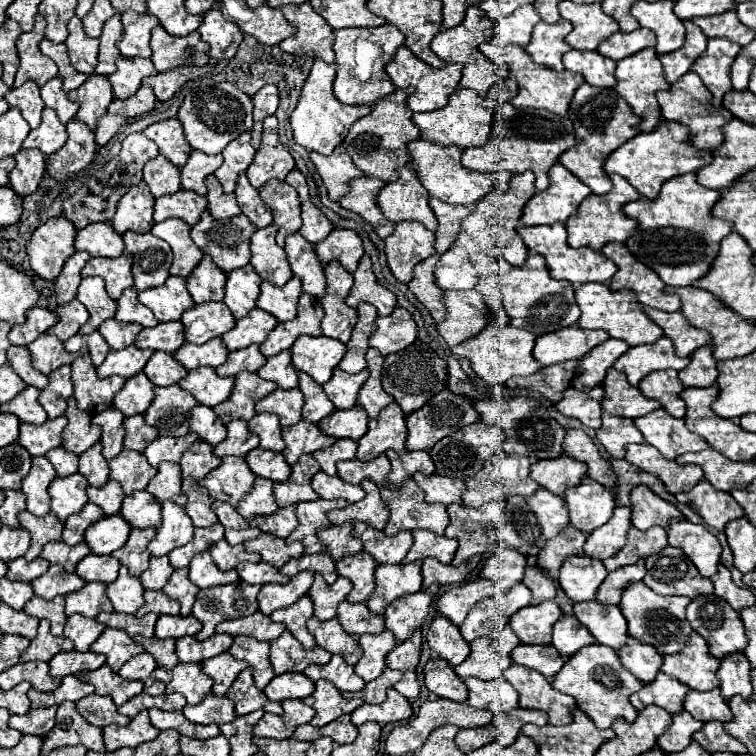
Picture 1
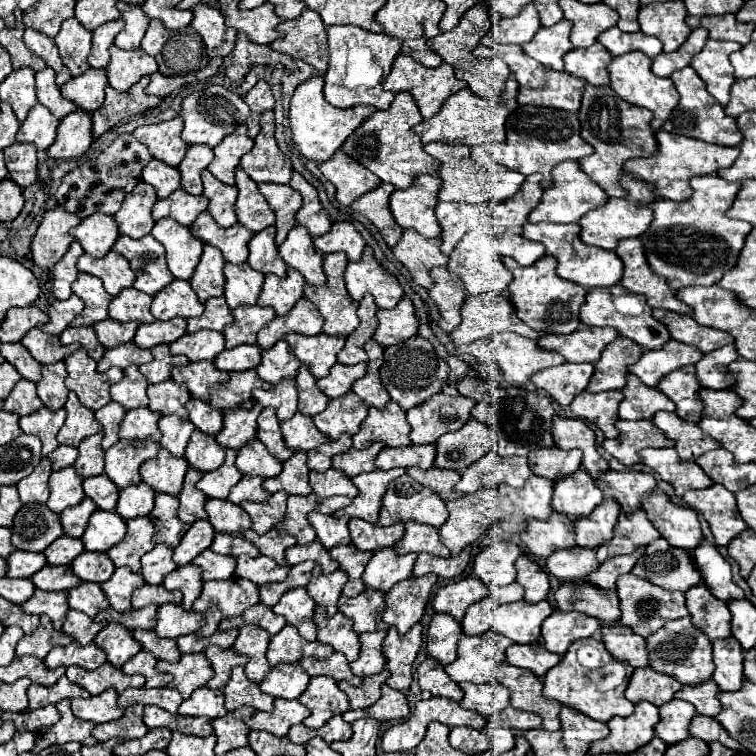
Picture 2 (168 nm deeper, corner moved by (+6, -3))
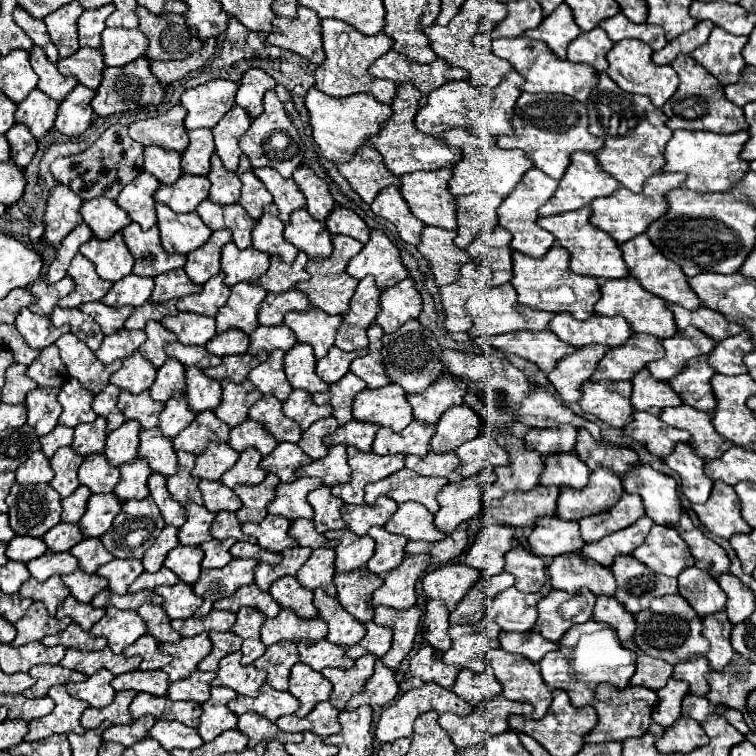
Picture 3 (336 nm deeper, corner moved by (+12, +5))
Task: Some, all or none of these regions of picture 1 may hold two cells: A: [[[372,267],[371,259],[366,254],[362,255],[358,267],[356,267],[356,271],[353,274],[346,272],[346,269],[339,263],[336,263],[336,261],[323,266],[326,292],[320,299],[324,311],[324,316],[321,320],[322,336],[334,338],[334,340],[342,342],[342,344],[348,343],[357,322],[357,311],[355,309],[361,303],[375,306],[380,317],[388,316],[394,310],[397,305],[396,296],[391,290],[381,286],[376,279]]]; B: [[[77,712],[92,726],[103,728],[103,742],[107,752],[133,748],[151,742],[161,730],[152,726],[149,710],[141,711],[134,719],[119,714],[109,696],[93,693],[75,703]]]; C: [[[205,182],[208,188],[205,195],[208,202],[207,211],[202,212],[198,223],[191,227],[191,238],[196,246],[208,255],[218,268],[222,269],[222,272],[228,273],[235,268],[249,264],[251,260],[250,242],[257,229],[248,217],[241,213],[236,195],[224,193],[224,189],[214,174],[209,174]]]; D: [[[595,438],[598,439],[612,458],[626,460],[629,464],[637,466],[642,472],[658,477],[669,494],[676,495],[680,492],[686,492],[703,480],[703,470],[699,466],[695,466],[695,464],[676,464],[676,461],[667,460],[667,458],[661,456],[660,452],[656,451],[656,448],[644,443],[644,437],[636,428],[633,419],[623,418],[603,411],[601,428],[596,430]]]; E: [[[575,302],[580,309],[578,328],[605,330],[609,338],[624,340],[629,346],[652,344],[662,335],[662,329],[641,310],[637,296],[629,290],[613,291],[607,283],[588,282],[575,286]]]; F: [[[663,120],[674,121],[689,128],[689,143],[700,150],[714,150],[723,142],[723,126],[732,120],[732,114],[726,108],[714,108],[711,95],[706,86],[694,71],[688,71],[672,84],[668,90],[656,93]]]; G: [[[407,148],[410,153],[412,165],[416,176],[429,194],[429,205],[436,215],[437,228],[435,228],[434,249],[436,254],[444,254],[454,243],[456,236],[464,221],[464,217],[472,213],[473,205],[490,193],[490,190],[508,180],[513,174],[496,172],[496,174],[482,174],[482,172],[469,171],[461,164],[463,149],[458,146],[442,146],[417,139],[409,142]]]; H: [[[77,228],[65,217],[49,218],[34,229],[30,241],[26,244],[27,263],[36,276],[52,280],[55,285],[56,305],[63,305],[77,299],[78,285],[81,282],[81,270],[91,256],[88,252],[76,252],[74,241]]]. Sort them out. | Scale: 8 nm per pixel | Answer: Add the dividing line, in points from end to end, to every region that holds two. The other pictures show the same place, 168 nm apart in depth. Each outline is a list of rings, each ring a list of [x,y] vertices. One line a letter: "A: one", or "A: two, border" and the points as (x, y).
A: two, border (353, 274), (353, 283), (344, 300), (350, 307), (355, 308)
B: two, border (131, 721), (125, 725), (112, 723), (103, 729)
C: two, border (207, 210), (216, 218), (226, 218), (241, 213)
D: two, border (643, 443), (629, 443), (624, 448), (623, 458)
E: one
F: one
G: two, border (429, 197), (436, 197), (449, 203), (468, 204), (471, 206)
H: two, border (76, 252), (63, 264), (54, 281)

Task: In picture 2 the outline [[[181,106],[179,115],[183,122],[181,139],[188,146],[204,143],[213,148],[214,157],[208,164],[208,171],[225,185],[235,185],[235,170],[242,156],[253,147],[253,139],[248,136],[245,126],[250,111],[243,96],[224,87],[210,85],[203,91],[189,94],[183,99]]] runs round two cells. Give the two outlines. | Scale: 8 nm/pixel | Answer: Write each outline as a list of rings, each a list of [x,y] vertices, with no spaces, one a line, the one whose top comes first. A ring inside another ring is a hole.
[[[210,85],[203,91],[189,94],[183,99],[181,106],[179,115],[183,122],[181,139],[188,146],[204,143],[210,148],[216,147],[236,127],[245,124],[250,113],[243,96],[218,85]]]
[[[245,124],[236,127],[230,135],[226,135],[216,147],[214,157],[208,164],[208,171],[225,185],[235,185],[235,170],[243,155],[253,147],[253,139],[248,136]]]

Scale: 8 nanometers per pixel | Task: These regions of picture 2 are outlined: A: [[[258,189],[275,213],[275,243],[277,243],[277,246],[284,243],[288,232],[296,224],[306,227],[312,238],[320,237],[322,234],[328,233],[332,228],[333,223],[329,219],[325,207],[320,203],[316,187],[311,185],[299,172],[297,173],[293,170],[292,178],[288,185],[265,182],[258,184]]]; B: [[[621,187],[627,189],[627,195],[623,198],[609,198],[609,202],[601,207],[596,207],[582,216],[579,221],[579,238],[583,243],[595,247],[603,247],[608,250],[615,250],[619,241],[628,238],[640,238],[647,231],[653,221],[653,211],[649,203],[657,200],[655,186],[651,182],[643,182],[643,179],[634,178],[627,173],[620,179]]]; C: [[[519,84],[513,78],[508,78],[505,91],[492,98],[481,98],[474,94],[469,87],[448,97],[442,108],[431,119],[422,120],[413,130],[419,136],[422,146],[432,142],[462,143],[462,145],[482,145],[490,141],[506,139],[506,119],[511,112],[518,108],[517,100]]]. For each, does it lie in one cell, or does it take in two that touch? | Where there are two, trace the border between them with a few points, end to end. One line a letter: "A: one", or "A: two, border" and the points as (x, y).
A: two, border (289, 186), (302, 199), (302, 204), (295, 215), (297, 223)
B: one
C: one

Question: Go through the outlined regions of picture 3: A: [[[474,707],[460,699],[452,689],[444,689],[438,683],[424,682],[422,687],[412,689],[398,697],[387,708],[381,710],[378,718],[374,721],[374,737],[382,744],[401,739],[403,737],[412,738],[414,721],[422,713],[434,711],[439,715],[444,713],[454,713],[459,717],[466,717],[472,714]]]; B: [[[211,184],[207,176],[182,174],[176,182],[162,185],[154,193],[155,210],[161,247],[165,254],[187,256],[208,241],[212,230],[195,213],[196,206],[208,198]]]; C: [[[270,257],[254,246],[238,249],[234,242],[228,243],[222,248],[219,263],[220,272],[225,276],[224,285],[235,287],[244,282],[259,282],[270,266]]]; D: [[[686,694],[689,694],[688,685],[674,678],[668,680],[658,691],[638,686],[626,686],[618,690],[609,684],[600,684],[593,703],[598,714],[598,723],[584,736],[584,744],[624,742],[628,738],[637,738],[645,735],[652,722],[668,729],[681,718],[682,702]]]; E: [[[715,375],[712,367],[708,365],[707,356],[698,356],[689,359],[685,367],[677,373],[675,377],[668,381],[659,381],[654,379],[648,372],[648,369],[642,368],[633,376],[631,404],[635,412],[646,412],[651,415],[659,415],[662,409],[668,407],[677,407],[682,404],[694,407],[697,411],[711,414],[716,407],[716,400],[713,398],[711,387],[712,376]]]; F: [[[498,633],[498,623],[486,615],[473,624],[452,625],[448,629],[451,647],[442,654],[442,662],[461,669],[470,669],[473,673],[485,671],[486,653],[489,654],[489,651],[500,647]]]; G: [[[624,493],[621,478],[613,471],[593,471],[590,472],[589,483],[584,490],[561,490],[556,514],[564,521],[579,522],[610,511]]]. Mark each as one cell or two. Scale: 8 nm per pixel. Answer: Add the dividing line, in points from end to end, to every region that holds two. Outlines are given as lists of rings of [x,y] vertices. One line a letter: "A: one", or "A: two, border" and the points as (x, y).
A: one
B: two, border (155, 204), (167, 204), (178, 212), (194, 211)
C: one
D: two, border (656, 691), (656, 703), (651, 712), (651, 719), (653, 721)
E: two, border (664, 382), (678, 395), (683, 403)
F: one
G: one

